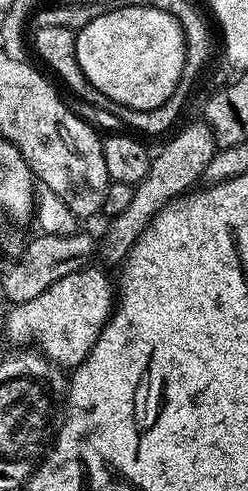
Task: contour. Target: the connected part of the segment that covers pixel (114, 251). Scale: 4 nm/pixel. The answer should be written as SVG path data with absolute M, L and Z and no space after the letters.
M198 122L189 124L184 131L176 130L170 136L172 139L160 149L159 156L156 159L154 156L148 162L145 177L139 180L129 209L110 220L111 232L107 235L107 247L111 250L111 259L116 265L126 260L127 254L143 236L144 229L155 219L155 215L165 210L170 203L186 196L194 188L191 186L202 180L209 161L213 161L217 150L215 138L206 122Z

